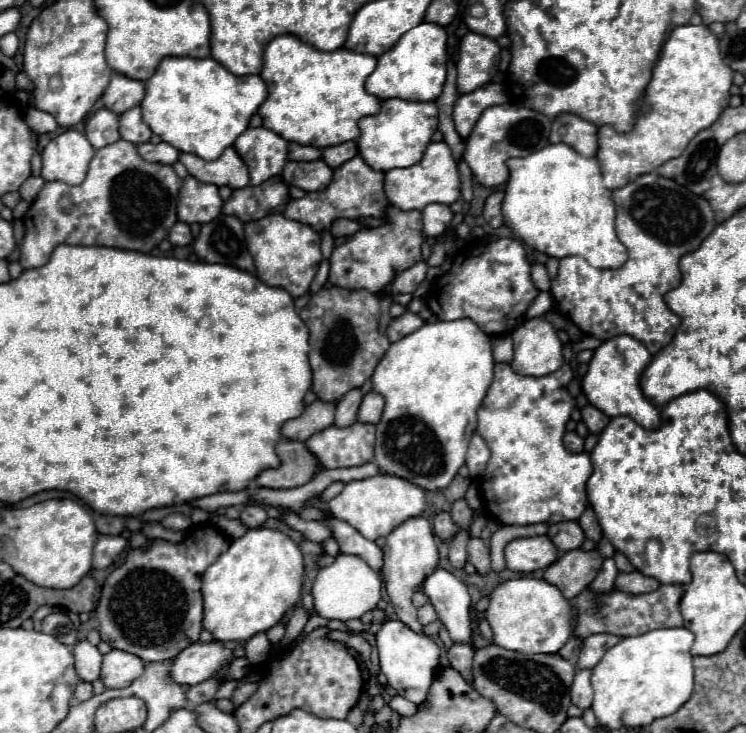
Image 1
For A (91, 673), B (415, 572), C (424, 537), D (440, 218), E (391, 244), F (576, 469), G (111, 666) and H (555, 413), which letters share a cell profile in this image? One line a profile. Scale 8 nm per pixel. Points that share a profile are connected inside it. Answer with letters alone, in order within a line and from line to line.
A
B C
D
E
F H
G

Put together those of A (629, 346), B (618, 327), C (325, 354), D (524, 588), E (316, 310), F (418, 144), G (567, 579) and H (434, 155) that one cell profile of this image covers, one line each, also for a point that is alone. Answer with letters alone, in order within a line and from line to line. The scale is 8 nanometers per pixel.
A
B
C E
D
F
G
H

